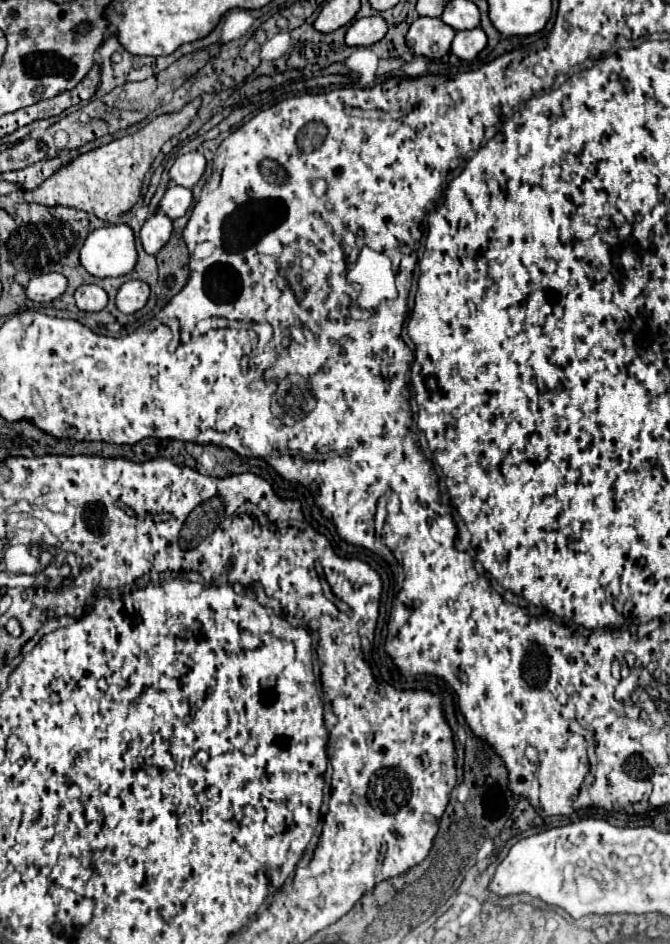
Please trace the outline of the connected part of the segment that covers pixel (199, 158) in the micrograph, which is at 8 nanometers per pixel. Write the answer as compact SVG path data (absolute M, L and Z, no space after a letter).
M191 151L191 153L185 153L185 155L179 155L169 171L171 179L181 185L181 187L193 187L205 173L205 167L207 167L207 159L203 157L203 153L197 153L197 151Z

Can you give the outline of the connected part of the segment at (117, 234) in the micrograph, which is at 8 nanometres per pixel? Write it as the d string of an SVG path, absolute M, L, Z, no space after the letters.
M109 225L89 233L81 249L81 265L93 277L121 277L137 263L135 235L127 225Z

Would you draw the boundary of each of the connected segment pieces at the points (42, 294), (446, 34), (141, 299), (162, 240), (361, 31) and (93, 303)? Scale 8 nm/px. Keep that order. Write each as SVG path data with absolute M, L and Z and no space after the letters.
M43 273L35 275L27 283L27 297L37 303L47 303L61 297L67 289L67 277L59 273Z
M419 17L409 27L407 45L415 55L427 59L439 59L445 53L449 53L453 37L455 37L455 29L445 25L441 19Z
M127 281L121 285L115 303L121 313L131 315L143 309L147 299L149 299L149 285L145 281Z
M157 211L153 217L147 219L147 223L141 227L141 243L143 243L143 249L149 253L149 255L157 255L159 249L169 241L171 237L171 231L173 231L173 221Z
M373 15L373 17L365 17L365 19L357 19L347 35L345 35L345 43L351 47L357 45L373 45L377 41L381 41L387 33L387 23L381 15Z
M81 285L75 291L75 299L83 311L101 311L107 305L107 293L97 285Z

